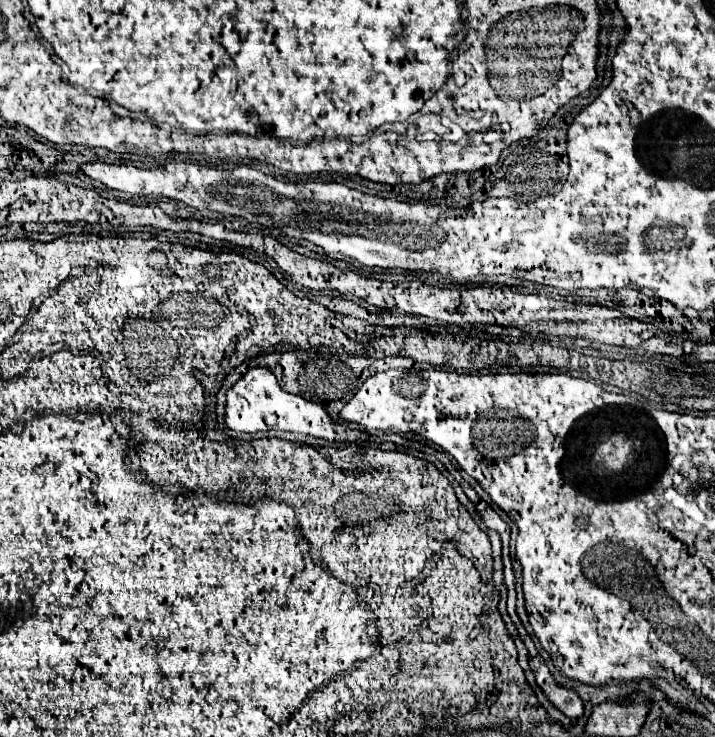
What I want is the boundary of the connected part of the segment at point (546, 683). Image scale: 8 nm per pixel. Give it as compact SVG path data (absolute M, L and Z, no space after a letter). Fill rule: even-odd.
M516 620L516 626L518 626L518 630L520 630L520 636L522 636L524 644L526 644L528 650L530 650L530 668L532 668L532 672L536 674L536 682L540 684L540 688L544 690L544 694L546 694L546 696L552 700L552 704L554 704L558 710L562 710L566 716L570 716L570 718L582 716L582 712L584 712L584 702L582 702L582 698L580 698L574 690L556 684L556 680L552 678L552 674L550 674L546 662L544 662L542 656L538 654L538 650L536 650L536 646L534 646L532 638L526 634L526 630L520 626L518 620Z

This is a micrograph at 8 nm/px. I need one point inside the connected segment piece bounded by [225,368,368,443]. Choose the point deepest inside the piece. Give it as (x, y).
(257, 403)

